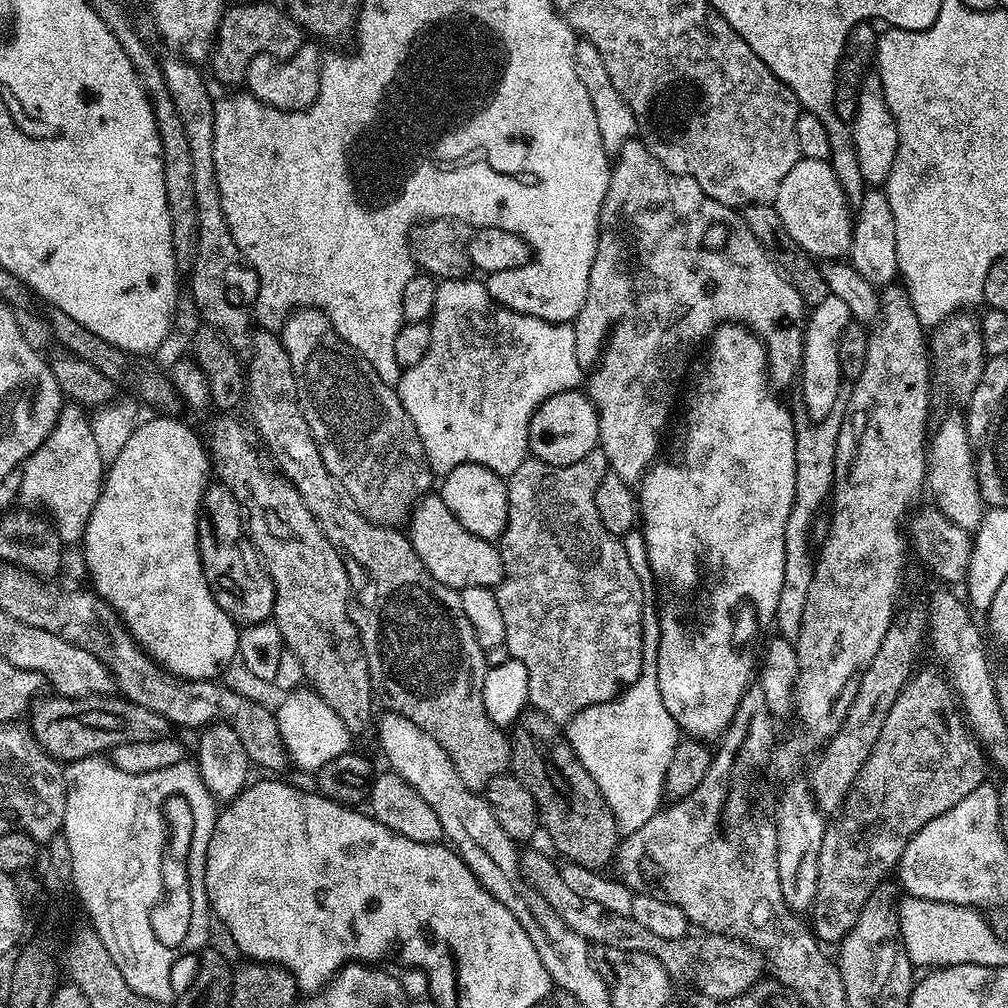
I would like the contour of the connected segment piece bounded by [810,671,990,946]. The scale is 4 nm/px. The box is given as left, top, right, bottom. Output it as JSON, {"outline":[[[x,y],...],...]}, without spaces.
{"outline":[[[917,671],[912,679],[909,680],[907,686],[900,691],[894,706],[890,706],[890,714],[886,714],[886,722],[882,722],[882,734],[878,734],[878,742],[874,742],[874,750],[870,754],[870,758],[866,758],[866,766],[862,766],[860,777],[856,779],[856,786],[851,794],[848,795],[846,807],[833,819],[837,820],[833,824],[831,821],[824,829],[822,850],[820,851],[820,861],[818,862],[818,890],[816,891],[816,901],[812,904],[810,924],[816,933],[816,939],[825,945],[839,945],[844,936],[850,934],[850,930],[858,922],[858,914],[862,914],[866,902],[873,899],[874,893],[877,891],[875,888],[887,878],[888,871],[891,868],[893,871],[897,867],[898,845],[901,843],[902,838],[907,837],[909,833],[917,832],[922,826],[926,826],[926,822],[938,818],[938,814],[950,810],[950,806],[962,802],[962,798],[966,798],[966,794],[970,794],[977,786],[985,783],[987,776],[984,775],[988,772],[988,764],[990,768],[989,757],[986,755],[980,741],[976,739],[972,729],[968,727],[961,709],[958,707],[958,697],[951,683],[941,673],[940,676],[936,672]]]}

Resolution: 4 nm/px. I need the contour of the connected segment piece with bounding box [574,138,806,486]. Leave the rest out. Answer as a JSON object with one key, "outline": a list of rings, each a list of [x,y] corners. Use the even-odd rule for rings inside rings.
{"outline":[[[634,138],[630,142],[626,142],[626,146],[622,146],[620,152],[615,153],[614,163],[611,165],[608,173],[608,189],[606,190],[606,198],[600,202],[600,233],[598,234],[598,242],[596,243],[596,253],[594,254],[594,262],[590,266],[590,282],[586,290],[586,302],[582,302],[582,310],[576,315],[574,327],[576,330],[576,337],[574,338],[574,346],[578,350],[578,362],[580,368],[584,372],[584,379],[586,381],[586,395],[591,400],[592,405],[596,407],[596,413],[600,419],[600,439],[598,441],[599,451],[606,454],[608,459],[608,467],[611,472],[618,474],[618,478],[622,478],[622,482],[629,486],[639,485],[640,479],[643,478],[644,473],[652,467],[654,461],[657,459],[656,451],[660,448],[660,435],[664,432],[664,427],[668,424],[668,415],[672,412],[672,407],[676,404],[676,395],[680,392],[680,383],[684,380],[684,371],[688,368],[688,363],[692,360],[692,355],[696,352],[696,347],[703,345],[705,341],[711,337],[712,333],[716,331],[716,327],[725,322],[734,324],[745,324],[755,332],[756,336],[762,343],[764,343],[764,350],[768,353],[768,379],[777,389],[784,388],[788,383],[795,381],[800,375],[800,359],[802,358],[802,350],[804,349],[804,326],[806,323],[806,305],[804,299],[798,294],[798,290],[794,290],[794,286],[784,277],[784,273],[777,268],[776,263],[768,257],[768,253],[764,251],[764,247],[758,242],[758,238],[754,238],[754,234],[750,234],[750,230],[744,225],[743,215],[739,211],[728,208],[722,202],[718,202],[714,198],[710,198],[702,190],[702,186],[698,186],[698,182],[694,182],[694,178],[689,176],[679,176],[670,170],[666,170],[666,166],[662,166],[662,162],[658,162],[658,158],[654,158],[654,154],[650,154],[650,150],[644,145],[643,140]]]}

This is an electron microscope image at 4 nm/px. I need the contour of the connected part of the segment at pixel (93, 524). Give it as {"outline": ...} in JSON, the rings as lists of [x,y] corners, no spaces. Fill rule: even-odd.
{"outline":[[[156,414],[153,420],[137,423],[136,428],[126,441],[126,446],[122,446],[122,454],[114,458],[107,465],[104,488],[100,491],[98,502],[94,506],[94,514],[90,514],[90,522],[84,531],[82,549],[84,548],[84,564],[88,567],[88,576],[92,579],[91,587],[97,596],[101,596],[115,612],[119,613],[124,625],[128,627],[128,633],[139,642],[148,655],[161,664],[168,672],[180,676],[184,680],[216,680],[228,667],[237,659],[239,650],[238,625],[224,611],[222,606],[214,598],[210,590],[208,580],[204,576],[204,567],[200,561],[200,547],[198,546],[198,522],[202,519],[202,505],[204,502],[204,492],[210,483],[210,457],[205,444],[200,436],[188,424],[183,424],[180,420],[175,420],[172,414]]]}

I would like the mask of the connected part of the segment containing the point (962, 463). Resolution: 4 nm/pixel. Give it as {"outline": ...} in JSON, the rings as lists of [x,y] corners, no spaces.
{"outline":[[[944,416],[940,425],[935,425],[926,445],[928,453],[928,471],[926,473],[927,491],[932,491],[936,499],[935,507],[954,526],[963,528],[972,534],[980,526],[980,519],[984,516],[986,505],[980,499],[980,487],[976,481],[976,466],[974,463],[973,441],[968,435],[968,425],[965,417]]]}

